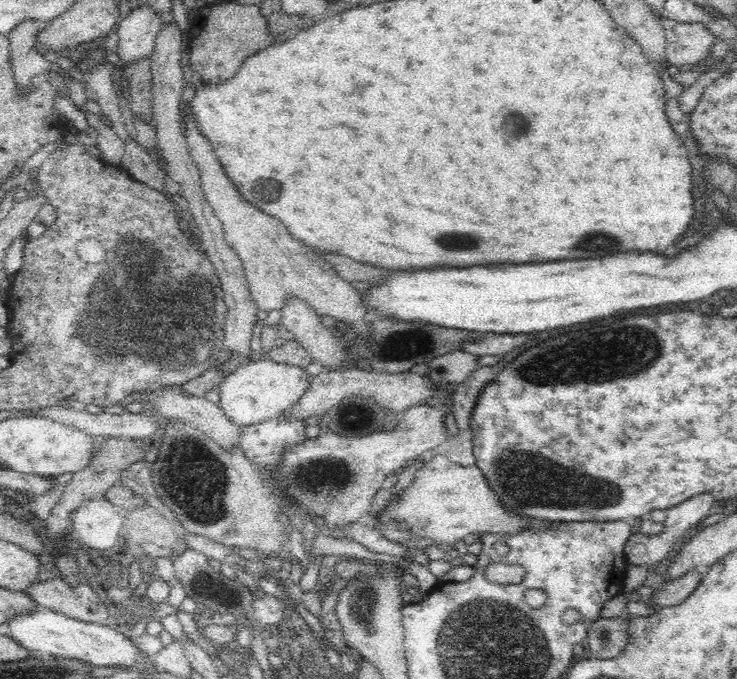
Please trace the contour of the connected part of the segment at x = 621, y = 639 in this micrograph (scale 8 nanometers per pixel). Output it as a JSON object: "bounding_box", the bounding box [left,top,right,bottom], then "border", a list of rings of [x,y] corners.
{"bounding_box":[587,613,632,659],"border":[[[624,613],[608,619],[598,617],[587,632],[588,648],[592,659],[611,659],[620,656],[630,642],[628,620],[632,616]]]}

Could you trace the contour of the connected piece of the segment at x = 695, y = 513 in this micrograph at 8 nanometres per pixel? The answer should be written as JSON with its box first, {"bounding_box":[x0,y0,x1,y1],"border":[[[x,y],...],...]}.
{"bounding_box":[624,494,715,567],"border":[[[708,494],[692,496],[690,500],[680,502],[672,508],[667,508],[665,512],[667,517],[663,522],[664,527],[661,533],[656,535],[645,535],[641,532],[634,533],[625,544],[624,555],[627,559],[627,565],[653,567],[663,560],[671,560],[674,556],[680,540],[688,530],[694,530],[699,524],[708,517],[710,508],[714,506],[715,498]]]}

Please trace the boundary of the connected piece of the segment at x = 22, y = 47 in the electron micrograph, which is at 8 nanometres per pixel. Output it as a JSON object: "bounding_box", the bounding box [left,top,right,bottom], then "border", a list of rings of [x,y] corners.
{"bounding_box":[10,20,51,96],"border":[[[24,20],[10,32],[11,65],[19,96],[30,92],[32,78],[51,70],[50,61],[36,50],[37,34],[45,24],[41,20]]]}

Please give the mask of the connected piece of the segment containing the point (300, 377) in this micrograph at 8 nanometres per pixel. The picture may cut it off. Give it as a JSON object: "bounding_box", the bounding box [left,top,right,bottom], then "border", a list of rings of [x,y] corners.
{"bounding_box":[219,357,312,426],"border":[[[262,357],[230,373],[219,384],[219,405],[225,416],[236,425],[250,426],[267,422],[288,411],[308,390],[312,376],[293,364],[276,364]]]}

